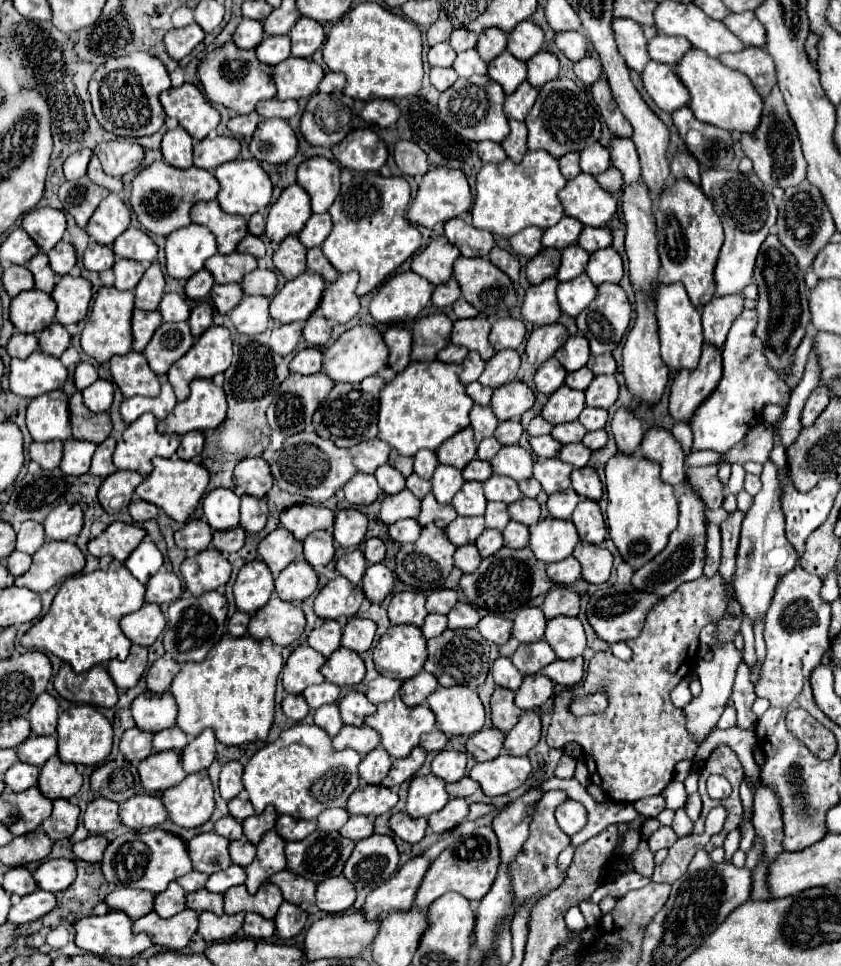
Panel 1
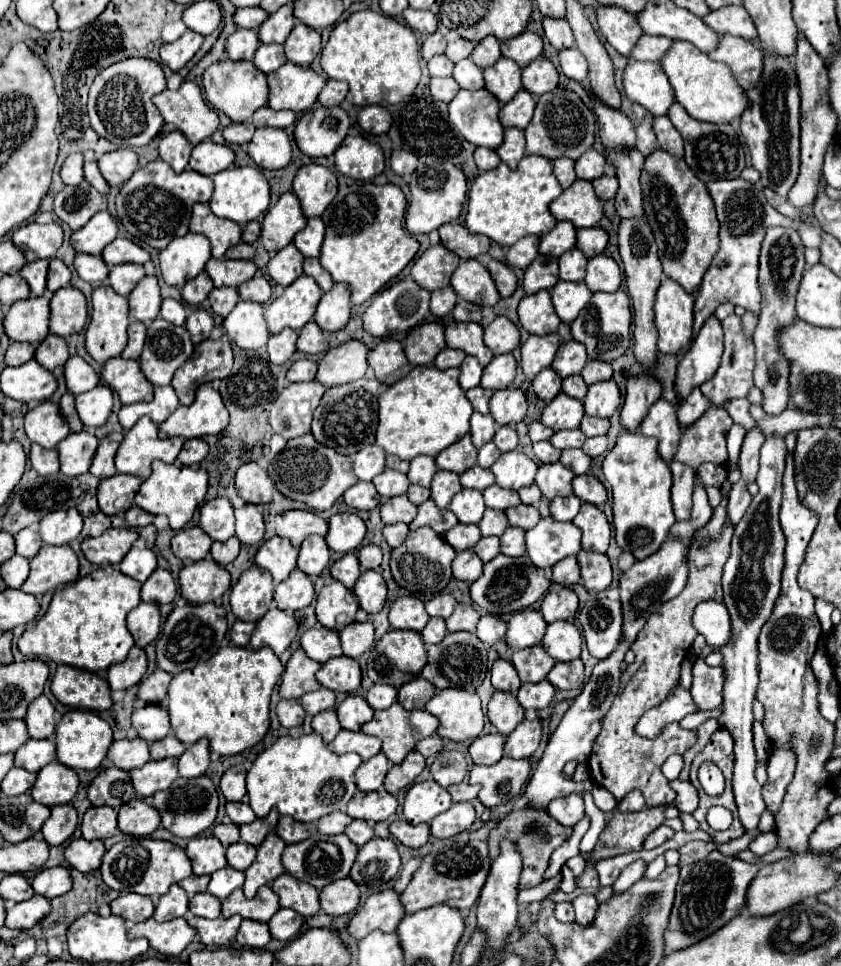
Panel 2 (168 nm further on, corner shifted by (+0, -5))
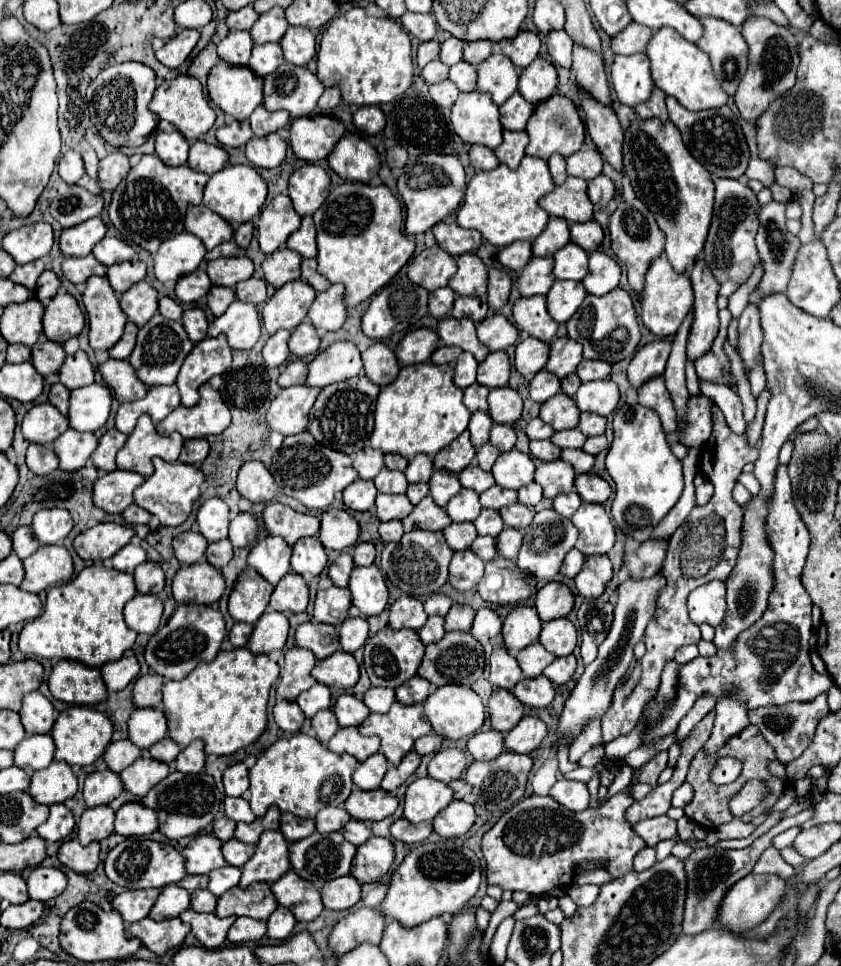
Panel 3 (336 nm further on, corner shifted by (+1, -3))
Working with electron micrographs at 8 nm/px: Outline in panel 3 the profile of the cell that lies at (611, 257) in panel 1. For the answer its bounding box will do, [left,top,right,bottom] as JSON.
[583,251,621,295]

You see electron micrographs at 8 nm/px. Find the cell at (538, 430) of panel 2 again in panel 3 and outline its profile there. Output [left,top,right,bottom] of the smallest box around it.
[525,417,555,439]

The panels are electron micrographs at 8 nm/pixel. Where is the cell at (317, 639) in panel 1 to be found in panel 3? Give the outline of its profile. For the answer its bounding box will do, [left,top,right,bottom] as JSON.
[295,621,341,659]

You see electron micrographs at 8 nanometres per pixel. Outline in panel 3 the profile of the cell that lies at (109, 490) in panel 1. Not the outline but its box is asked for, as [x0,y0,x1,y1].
[93,471,145,513]

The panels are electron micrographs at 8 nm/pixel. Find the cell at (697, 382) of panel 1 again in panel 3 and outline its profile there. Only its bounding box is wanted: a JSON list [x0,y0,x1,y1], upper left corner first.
[687,257,719,363]

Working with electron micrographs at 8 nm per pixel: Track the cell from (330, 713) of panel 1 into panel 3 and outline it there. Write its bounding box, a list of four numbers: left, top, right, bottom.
[313,709,339,745]

